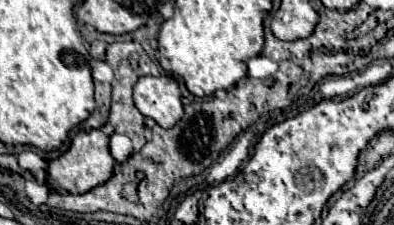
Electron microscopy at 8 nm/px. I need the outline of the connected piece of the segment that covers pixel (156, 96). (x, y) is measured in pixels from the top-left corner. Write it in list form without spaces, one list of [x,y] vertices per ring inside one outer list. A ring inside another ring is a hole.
[[[145,75],[133,87],[135,107],[155,119],[163,129],[173,127],[183,115],[179,83],[167,75]]]

